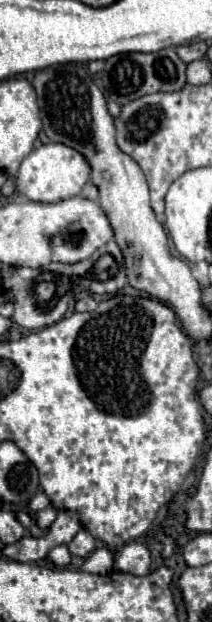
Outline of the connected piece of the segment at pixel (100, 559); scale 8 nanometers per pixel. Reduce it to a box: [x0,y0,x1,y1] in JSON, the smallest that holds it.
[82,548,114,574]

